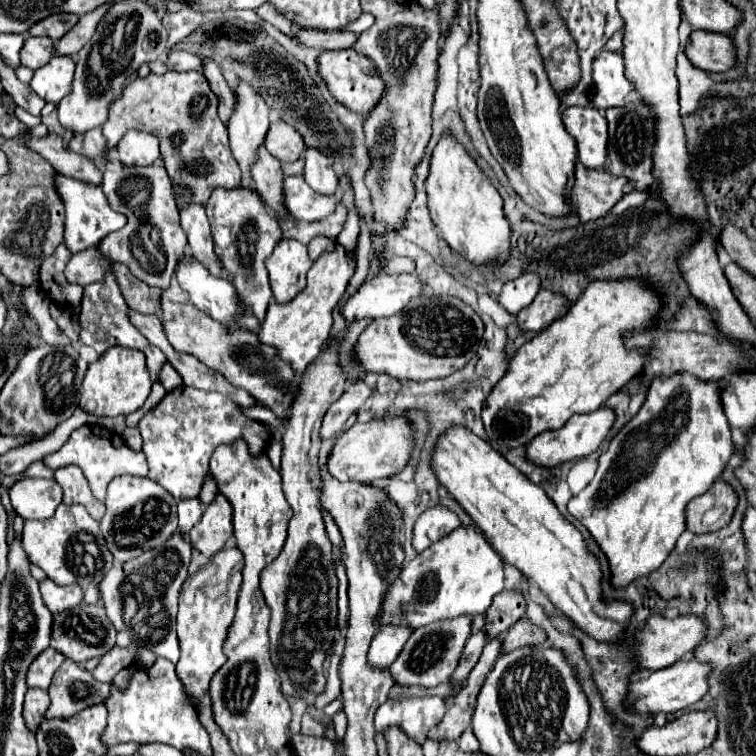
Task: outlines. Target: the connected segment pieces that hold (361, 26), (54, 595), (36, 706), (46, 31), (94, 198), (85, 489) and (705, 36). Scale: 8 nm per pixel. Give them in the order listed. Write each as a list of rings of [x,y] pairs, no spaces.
[[[363,13],[359,19],[355,19],[351,25],[347,25],[345,29],[347,31],[353,31],[353,33],[361,33],[361,31],[365,31],[367,27],[371,27],[371,23],[373,23],[373,19],[367,15],[367,13]]]
[[[43,579],[43,581],[39,581],[39,589],[41,589],[43,603],[51,613],[67,611],[81,603],[81,587],[79,585],[59,587],[59,585],[51,583],[51,579]]]
[[[29,689],[25,695],[25,705],[23,705],[23,717],[25,717],[25,725],[29,731],[37,733],[41,721],[45,719],[45,711],[49,707],[49,699],[47,699],[47,691],[39,691],[39,689]]]
[[[55,13],[55,15],[49,15],[45,19],[41,19],[39,23],[35,23],[31,29],[29,29],[29,35],[31,37],[49,37],[49,39],[61,39],[75,23],[77,23],[77,15],[71,15],[71,13]]]
[[[55,173],[53,183],[65,205],[64,242],[65,247],[71,251],[71,255],[85,251],[89,247],[95,247],[95,243],[99,243],[105,235],[121,229],[127,223],[127,219],[121,213],[115,213],[109,207],[109,201],[99,185],[91,185],[91,183],[73,179],[73,177],[65,177],[61,173]]]
[[[71,465],[71,467],[63,467],[55,471],[55,481],[63,487],[63,503],[65,505],[73,505],[73,503],[81,503],[87,507],[89,515],[97,521],[101,521],[101,517],[105,515],[105,503],[97,501],[89,489],[89,483],[83,475],[83,471],[79,471],[79,467]]]
[[[691,31],[685,45],[685,55],[697,69],[727,71],[735,65],[735,47],[729,35],[711,31]]]

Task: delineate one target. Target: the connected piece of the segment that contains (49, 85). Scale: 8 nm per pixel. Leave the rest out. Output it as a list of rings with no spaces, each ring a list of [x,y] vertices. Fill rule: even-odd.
[[[53,57],[47,65],[39,67],[31,79],[31,89],[49,103],[59,103],[71,91],[71,75],[75,61],[71,57]]]

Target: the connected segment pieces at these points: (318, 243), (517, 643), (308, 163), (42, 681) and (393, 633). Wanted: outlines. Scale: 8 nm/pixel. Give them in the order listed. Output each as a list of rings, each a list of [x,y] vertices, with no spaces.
[[[317,236],[308,244],[308,255],[312,261],[316,261],[323,252],[334,250],[336,240],[324,236]]]
[[[523,619],[519,623],[515,623],[515,627],[511,627],[511,631],[507,631],[507,635],[503,635],[501,643],[503,643],[503,653],[521,649],[521,647],[541,647],[547,641],[547,635],[543,635],[543,631],[539,631],[539,627],[531,627],[531,623],[523,623]]]
[[[307,149],[305,151],[305,181],[307,181],[307,185],[315,191],[315,193],[319,193],[319,195],[333,195],[335,191],[337,191],[337,173],[335,173],[335,169],[331,169],[331,161],[329,161],[329,157],[327,155],[323,155],[321,151],[317,151],[317,149]]]
[[[51,647],[43,649],[43,653],[37,655],[37,659],[31,663],[31,667],[27,671],[27,685],[47,689],[51,685],[53,673],[59,669],[59,665],[63,661],[65,659],[63,659],[63,655],[59,655],[59,651],[51,651]]]
[[[383,627],[383,631],[379,631],[379,635],[375,635],[371,641],[367,665],[381,670],[389,668],[399,657],[399,651],[403,649],[409,635],[411,631],[407,631],[405,627]]]

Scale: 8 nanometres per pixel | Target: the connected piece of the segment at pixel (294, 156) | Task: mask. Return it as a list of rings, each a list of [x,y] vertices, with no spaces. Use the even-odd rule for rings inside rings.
[[[285,121],[271,123],[263,145],[275,159],[279,159],[283,163],[297,161],[301,157],[301,153],[305,151],[303,137],[295,131],[295,127],[291,127]]]

